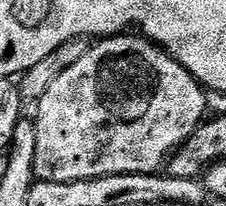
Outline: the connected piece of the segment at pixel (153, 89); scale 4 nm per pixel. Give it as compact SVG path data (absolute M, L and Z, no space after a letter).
M117 35L97 40L95 43L89 44L88 50L84 52L82 59L78 59L78 63L74 63L74 67L66 67L66 71L62 71L62 75L58 75L58 79L54 79L54 83L50 83L50 91L46 91L46 95L42 95L42 99L35 106L34 120L38 141L34 147L34 174L41 181L70 183L78 179L94 179L106 175L155 173L163 170L168 158L186 143L186 139L190 139L190 135L196 133L205 120L206 114L204 112L208 109L208 101L204 96L206 96L204 86L190 75L190 71L186 71L186 67L179 65L159 45L153 45L151 41L143 36Z

